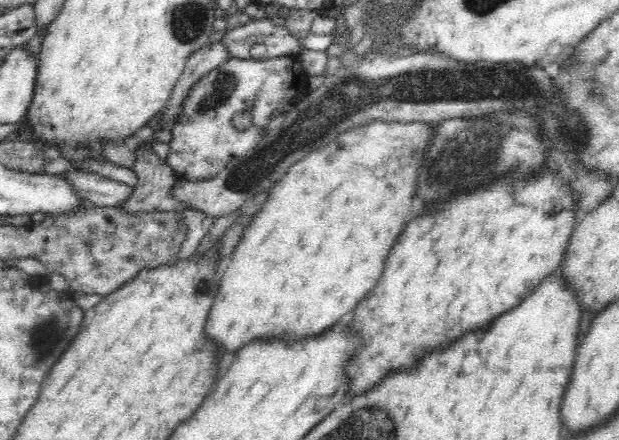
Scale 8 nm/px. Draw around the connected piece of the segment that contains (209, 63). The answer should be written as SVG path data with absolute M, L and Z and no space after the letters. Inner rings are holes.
M219 41L197 49L187 59L185 69L181 77L177 80L165 109L163 109L164 121L168 125L179 117L179 113L181 113L180 105L186 93L189 91L189 86L193 85L193 82L197 81L197 78L205 76L207 72L216 68L217 65L229 57L230 55L226 52L224 45Z

